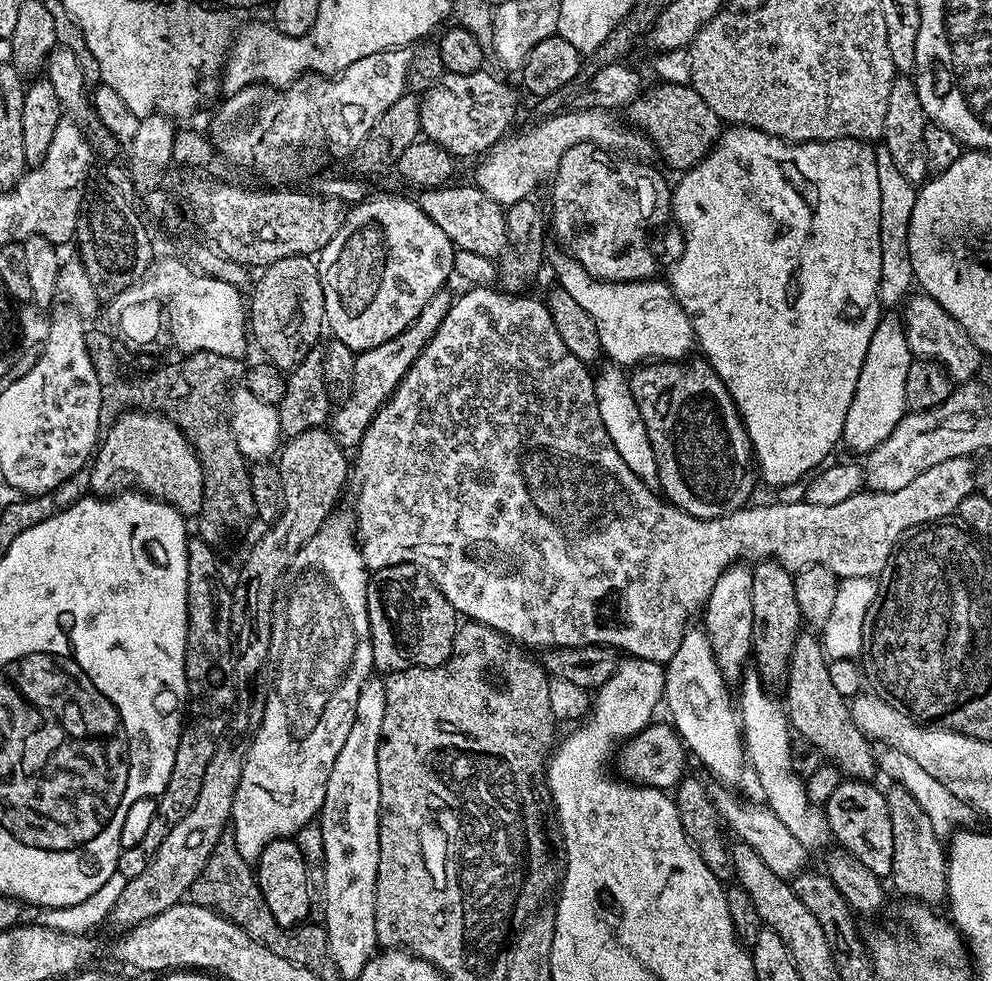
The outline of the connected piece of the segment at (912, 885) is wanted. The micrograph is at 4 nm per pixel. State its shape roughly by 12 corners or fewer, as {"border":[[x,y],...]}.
{"border":[[904,788],[887,789],[890,884],[912,902],[948,898],[945,845]]}

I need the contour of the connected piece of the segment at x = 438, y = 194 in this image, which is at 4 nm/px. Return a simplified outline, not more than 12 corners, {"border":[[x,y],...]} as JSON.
{"border":[[475,183],[415,193],[453,248],[508,245],[505,209]]}

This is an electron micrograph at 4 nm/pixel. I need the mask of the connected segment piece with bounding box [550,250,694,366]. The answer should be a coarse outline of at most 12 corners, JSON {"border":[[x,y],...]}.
{"border":[[567,251],[555,283],[617,366],[680,362],[690,318],[660,278],[596,280]]}

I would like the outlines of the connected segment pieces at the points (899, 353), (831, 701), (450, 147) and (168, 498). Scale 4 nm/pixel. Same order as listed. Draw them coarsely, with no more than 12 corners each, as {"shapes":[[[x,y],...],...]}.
{"shapes":[[[881,315],[846,410],[843,447],[873,452],[909,411],[913,359]],[[821,637],[794,642],[789,725],[841,777],[871,781],[873,741],[830,679]],[[487,69],[447,72],[420,128],[453,157],[509,135],[513,90]],[[125,410],[90,461],[95,495],[135,490],[199,517],[192,443],[159,412]]]}

